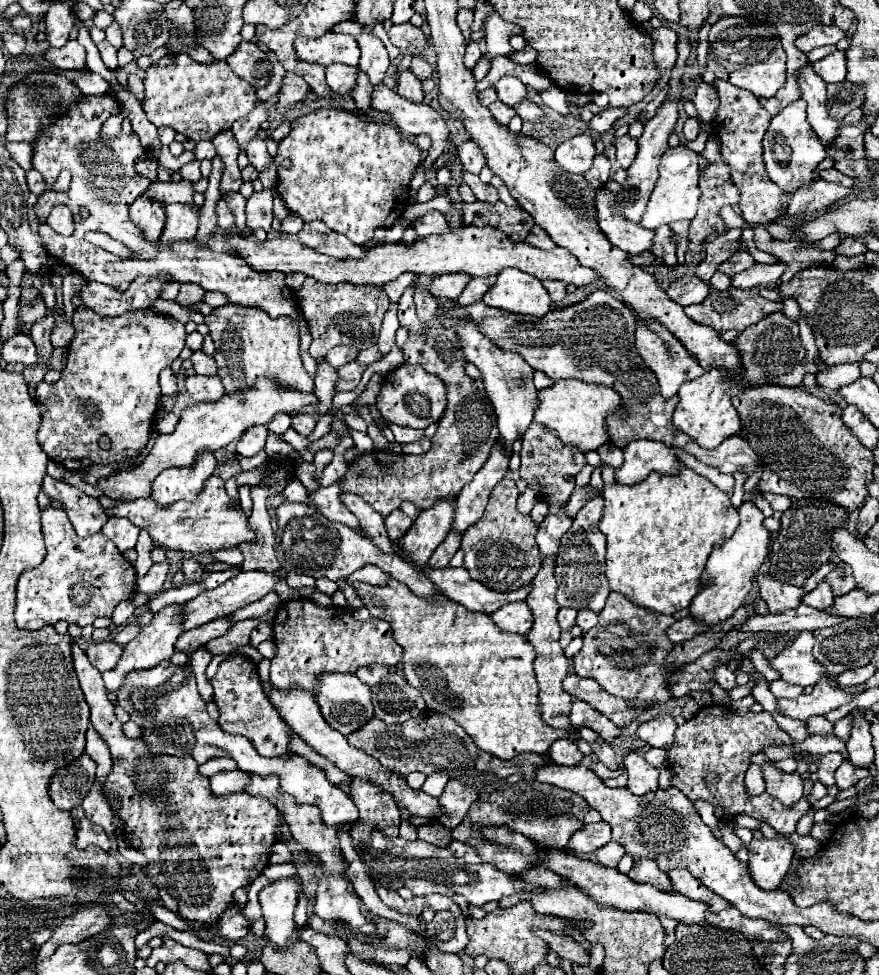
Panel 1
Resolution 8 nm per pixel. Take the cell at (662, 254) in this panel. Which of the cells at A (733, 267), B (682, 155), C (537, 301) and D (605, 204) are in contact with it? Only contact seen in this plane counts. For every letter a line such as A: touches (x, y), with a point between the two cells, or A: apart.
A: apart
B: touches (660, 225)
C: apart
D: touches (651, 240)

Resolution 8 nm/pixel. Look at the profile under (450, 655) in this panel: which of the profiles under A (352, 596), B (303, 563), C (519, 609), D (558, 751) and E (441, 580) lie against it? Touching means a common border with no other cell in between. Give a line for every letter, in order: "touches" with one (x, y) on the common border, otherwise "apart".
A: touches (357, 592)
B: touches (415, 593)
C: touches (501, 629)
D: touches (556, 741)
E: touches (466, 608)

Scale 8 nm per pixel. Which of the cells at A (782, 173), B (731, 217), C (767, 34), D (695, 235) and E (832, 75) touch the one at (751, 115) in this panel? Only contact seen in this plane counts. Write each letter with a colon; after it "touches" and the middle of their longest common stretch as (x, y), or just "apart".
A: touches (763, 159)
B: touches (746, 221)
C: touches (739, 87)
D: touches (730, 178)
E: apart

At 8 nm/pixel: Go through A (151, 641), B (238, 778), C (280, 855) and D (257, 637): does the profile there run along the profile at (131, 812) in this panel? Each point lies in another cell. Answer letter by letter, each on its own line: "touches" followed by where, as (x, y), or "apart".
A: touches (103, 682)
B: touches (222, 795)
C: touches (270, 851)
D: apart

